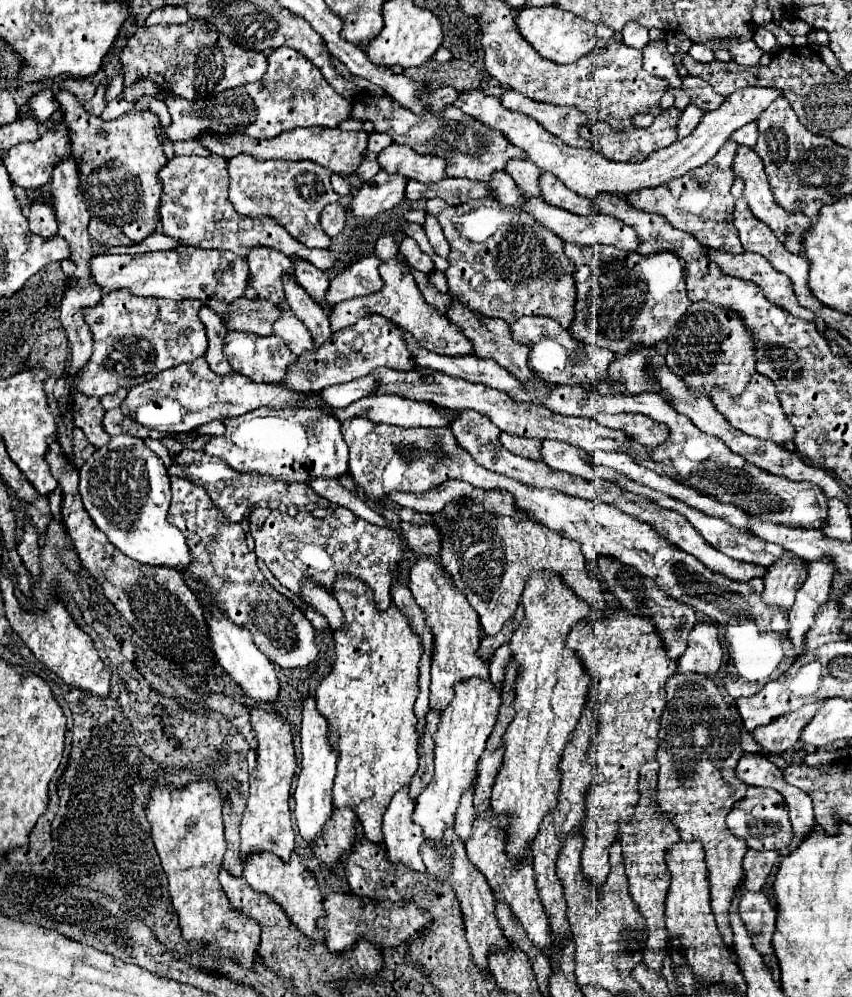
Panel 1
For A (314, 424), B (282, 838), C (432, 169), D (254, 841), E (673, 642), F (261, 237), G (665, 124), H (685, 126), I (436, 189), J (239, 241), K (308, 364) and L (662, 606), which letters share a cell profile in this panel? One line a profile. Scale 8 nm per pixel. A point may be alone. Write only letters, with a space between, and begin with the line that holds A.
A
B D
C
E L
F J
G
H
I
K

